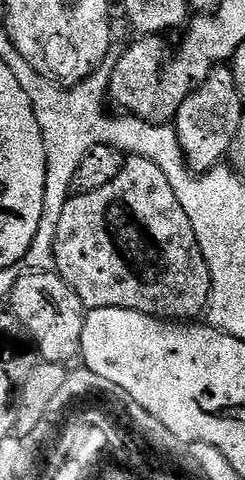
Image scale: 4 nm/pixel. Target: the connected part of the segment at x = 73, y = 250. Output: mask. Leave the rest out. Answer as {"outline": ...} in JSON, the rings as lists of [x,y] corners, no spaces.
{"outline":[[[136,155],[124,158],[121,173],[104,185],[101,189],[93,189],[93,193],[84,195],[72,194],[65,205],[65,213],[61,213],[61,221],[57,221],[57,237],[55,238],[55,269],[54,274],[59,275],[77,293],[87,311],[97,309],[129,309],[154,319],[168,321],[195,321],[204,314],[207,302],[211,296],[211,270],[205,265],[205,257],[201,253],[201,245],[197,245],[197,237],[193,233],[193,225],[189,225],[189,217],[185,217],[185,209],[181,209],[181,201],[177,201],[177,193],[173,193],[173,185],[169,185],[169,177],[161,173],[153,161]]]}

